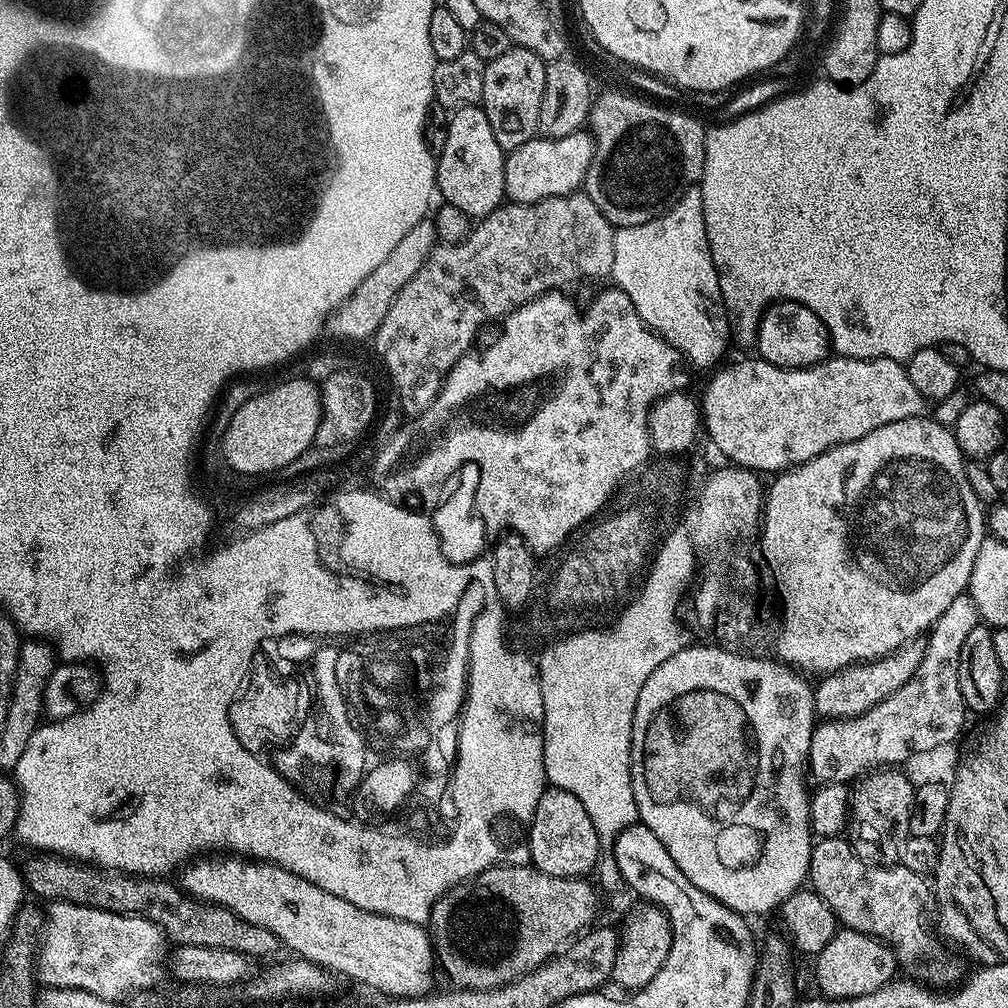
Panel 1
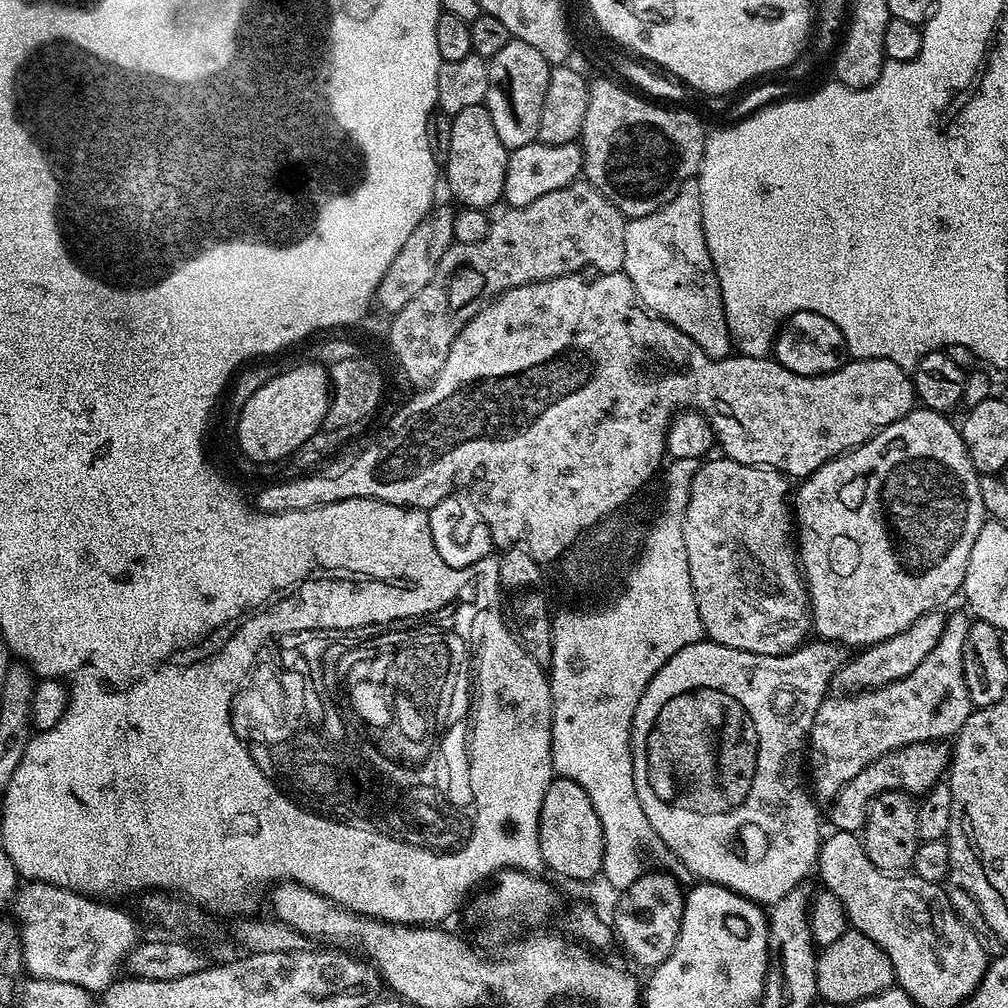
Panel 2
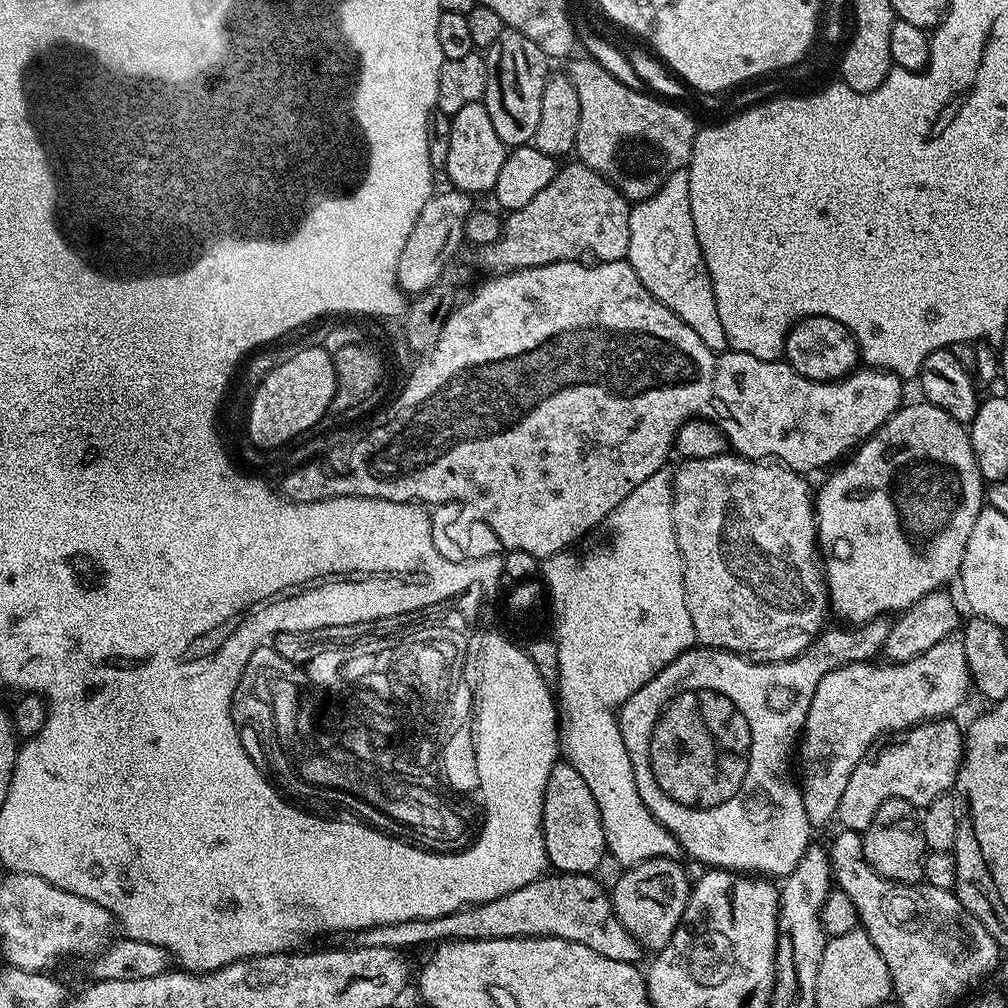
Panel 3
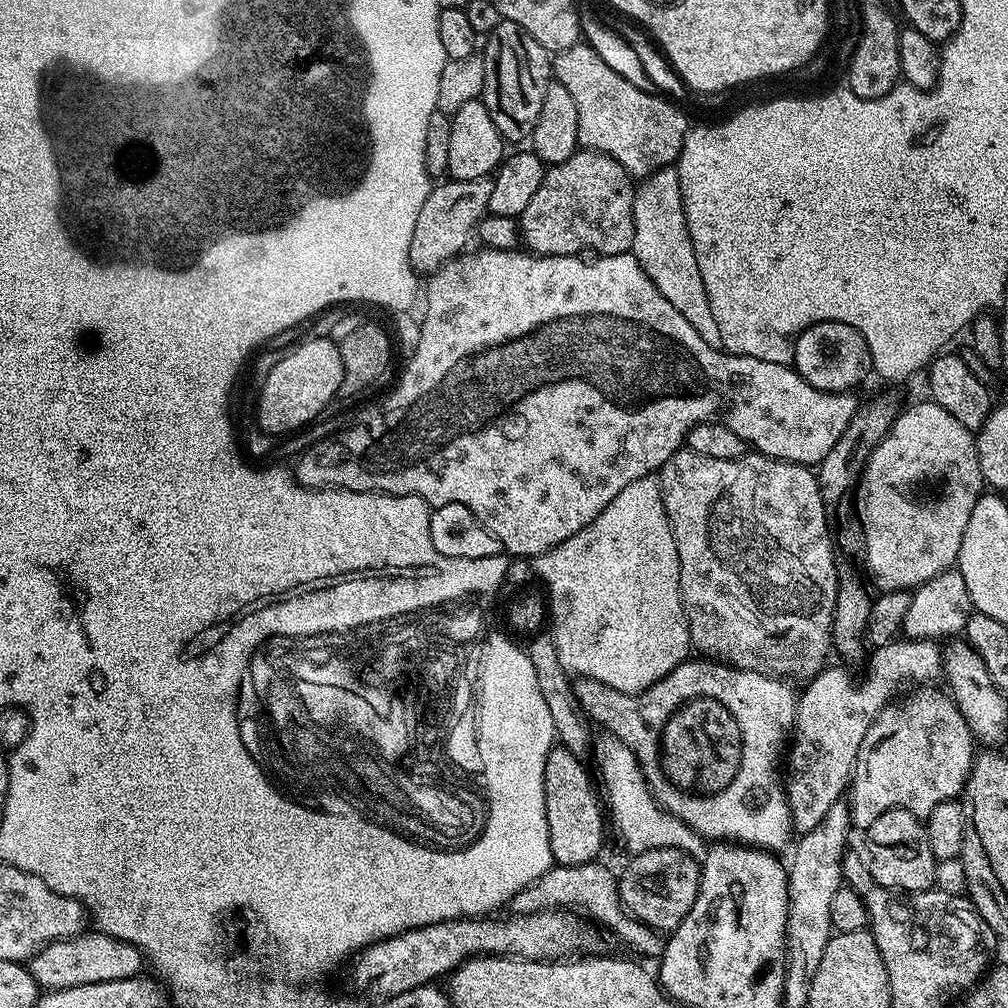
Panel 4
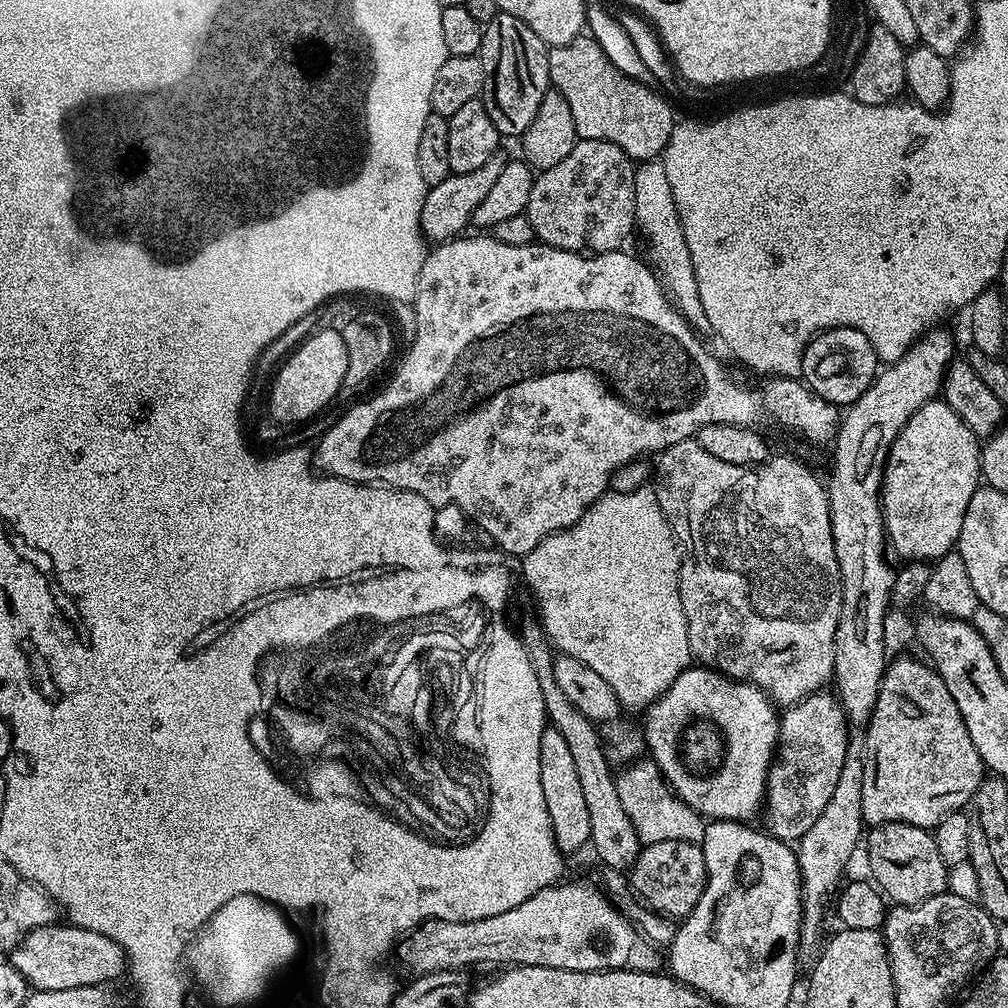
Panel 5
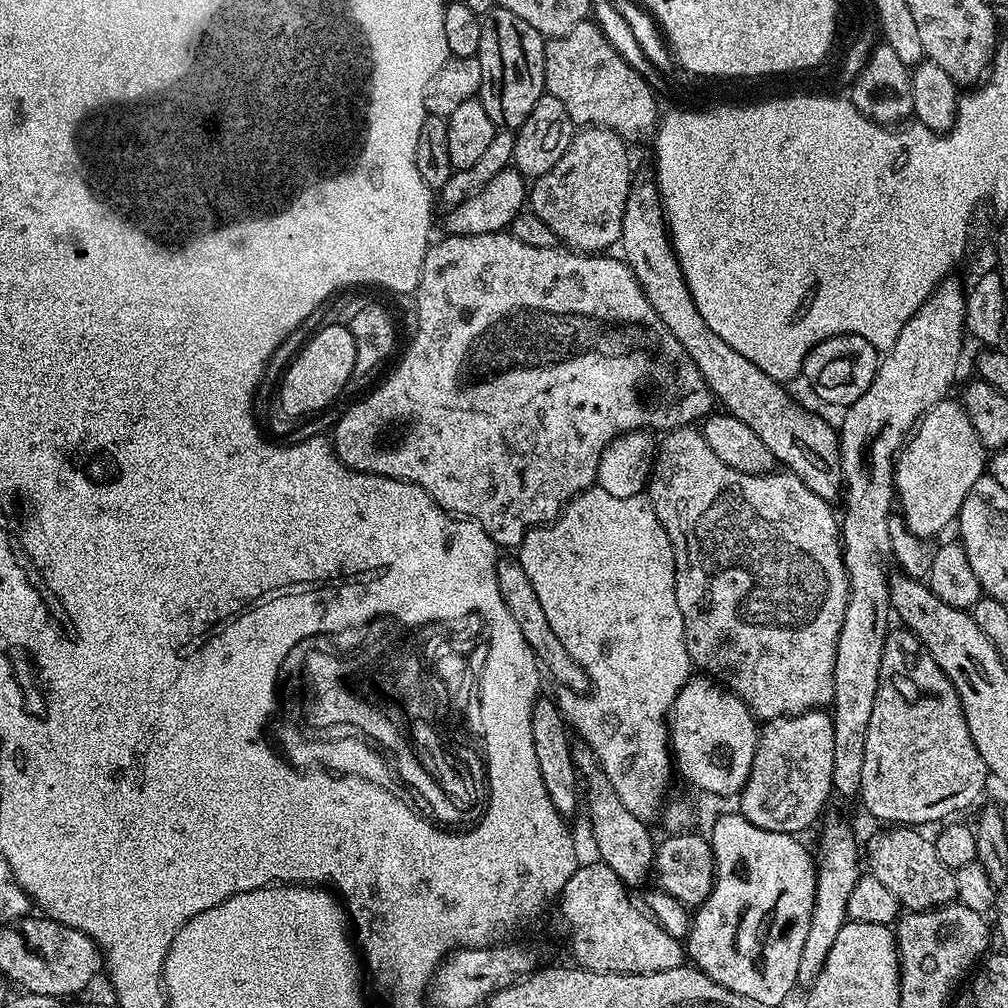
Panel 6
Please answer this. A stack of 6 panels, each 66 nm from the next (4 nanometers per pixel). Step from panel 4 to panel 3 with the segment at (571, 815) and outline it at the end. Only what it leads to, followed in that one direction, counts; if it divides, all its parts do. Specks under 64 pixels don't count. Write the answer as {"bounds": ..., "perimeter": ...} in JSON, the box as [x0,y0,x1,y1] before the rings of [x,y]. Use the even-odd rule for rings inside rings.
{"bounds":[542,762,606,875],"perimeter":[[[558,762],[546,778],[542,830],[548,863],[557,873],[589,875],[606,859],[602,814],[585,779],[570,763]]]}

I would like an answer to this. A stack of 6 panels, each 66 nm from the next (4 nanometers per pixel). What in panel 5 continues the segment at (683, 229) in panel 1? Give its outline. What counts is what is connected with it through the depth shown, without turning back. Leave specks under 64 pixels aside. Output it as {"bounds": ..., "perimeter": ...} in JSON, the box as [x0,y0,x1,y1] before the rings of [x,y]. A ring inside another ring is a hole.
{"bounds":[634,159,711,333],"perimeter":[[[659,159],[645,160],[636,164],[634,202],[636,203],[636,228],[639,235],[641,232],[645,242],[648,243],[647,259],[658,273],[658,279],[672,304],[697,333],[711,333],[710,318],[706,318],[702,298],[698,298],[698,278],[694,278],[694,264],[690,262],[690,250],[686,247],[686,236],[682,234],[678,208],[674,206],[674,194],[670,194],[666,166]]]}

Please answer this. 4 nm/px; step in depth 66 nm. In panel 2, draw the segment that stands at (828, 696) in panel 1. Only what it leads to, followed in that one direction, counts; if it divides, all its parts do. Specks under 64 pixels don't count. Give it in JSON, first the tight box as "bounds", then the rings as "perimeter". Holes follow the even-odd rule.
{"bounds":[831,610,946,694],"perimeter":[[[937,610],[922,614],[922,618],[918,618],[918,622],[910,622],[910,626],[902,630],[902,634],[894,634],[894,638],[883,640],[880,644],[870,644],[867,648],[857,651],[836,671],[831,687],[840,694],[855,694],[893,684],[895,680],[914,674],[914,670],[922,666],[926,654],[930,654],[930,650],[938,646],[938,638],[942,638],[946,619],[945,613],[942,613],[943,611]]]}

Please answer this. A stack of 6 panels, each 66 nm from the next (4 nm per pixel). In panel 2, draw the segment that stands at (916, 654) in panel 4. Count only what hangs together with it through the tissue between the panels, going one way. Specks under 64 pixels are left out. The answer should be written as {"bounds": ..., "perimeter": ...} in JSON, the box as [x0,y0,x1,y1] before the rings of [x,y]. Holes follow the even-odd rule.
{"bounds":[806,611,973,801],"perimeter":[[[967,611],[949,615],[944,621],[938,646],[926,654],[922,666],[918,666],[914,674],[881,688],[855,694],[832,694],[823,700],[818,706],[818,714],[814,714],[812,733],[806,745],[810,784],[814,792],[816,787],[815,795],[821,801],[831,801],[854,774],[895,748],[927,740],[944,742],[955,737],[973,709],[962,674],[962,646],[971,625]]]}

